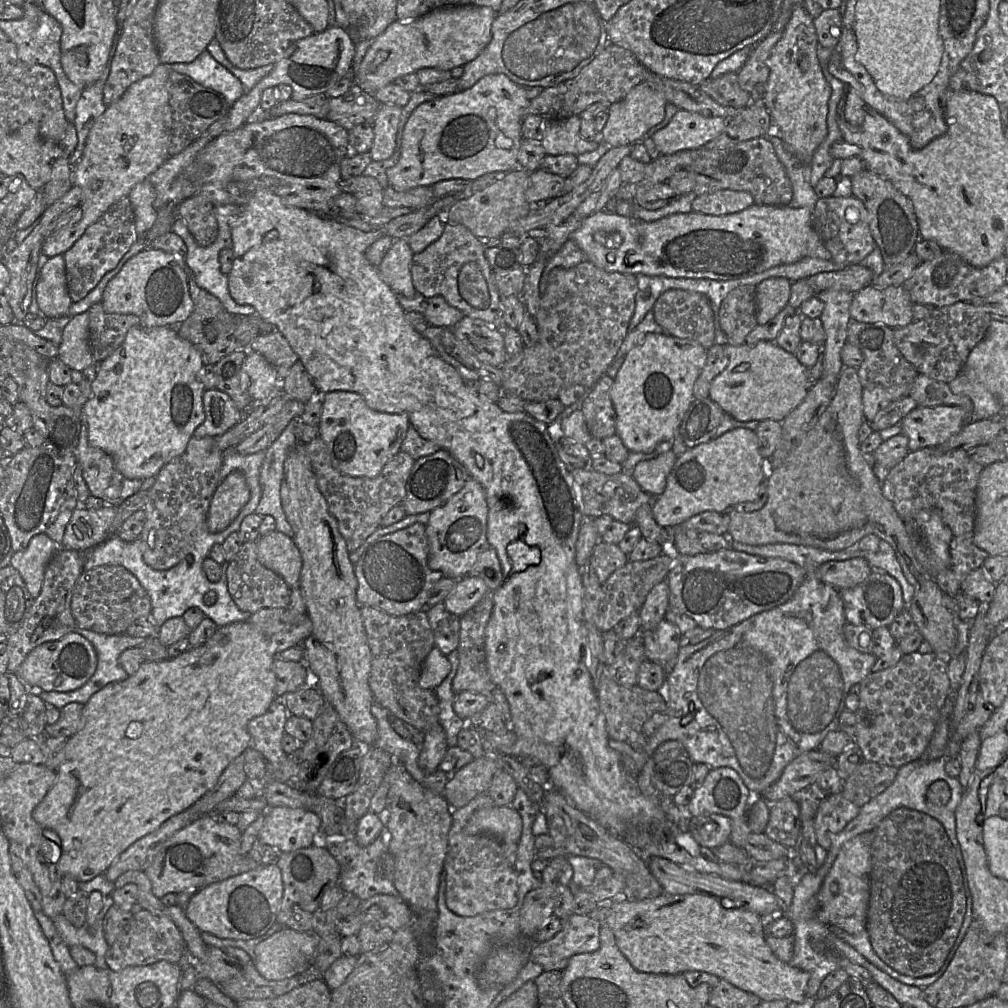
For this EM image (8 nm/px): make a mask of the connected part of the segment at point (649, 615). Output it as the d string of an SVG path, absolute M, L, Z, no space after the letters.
M666 579L649 592L639 610L641 631L654 629L665 618L669 606L669 588Z

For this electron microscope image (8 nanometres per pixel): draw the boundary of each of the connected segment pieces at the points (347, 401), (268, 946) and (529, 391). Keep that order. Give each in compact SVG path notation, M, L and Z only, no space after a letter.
M334 391L321 396L322 413L318 436L325 443L332 466L351 477L374 478L401 451L410 420L407 414L387 414L370 409L361 395Z
M283 928L254 948L252 962L267 980L284 980L301 974L312 964L317 948L314 933Z
M588 260L568 269L554 268L549 275L546 291L540 297L535 316L539 339L533 346L524 346L521 352L507 358L503 364L503 394L514 395L526 402L539 402L558 399L559 391L570 385L582 385L591 390L606 374L628 333L637 291L636 275L607 272Z

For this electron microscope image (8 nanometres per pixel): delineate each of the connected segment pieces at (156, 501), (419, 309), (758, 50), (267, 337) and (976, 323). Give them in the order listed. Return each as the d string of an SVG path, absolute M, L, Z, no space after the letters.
M214 437L192 438L185 451L164 465L155 476L155 483L148 490L148 500L143 508L145 521L140 534L142 555L145 563L154 570L168 570L191 553L196 535L206 527L207 513L211 499L220 484L220 469L223 463L221 451Z
M416 291L413 297L398 296L398 300L406 313L422 314L431 326L453 328L464 317L460 310L450 306L441 296L427 298Z
M772 31L757 44L742 68L736 72L739 85L743 90L750 93L756 84L767 82L769 68L766 61L782 34L783 31Z
M277 330L259 334L248 345L248 348L264 356L270 364L276 367L282 365L291 367L299 362L298 355L291 348L285 336Z
M970 302L936 307L922 320L893 329L894 342L903 357L919 374L949 384L964 366L973 348L985 337L992 321L991 314Z

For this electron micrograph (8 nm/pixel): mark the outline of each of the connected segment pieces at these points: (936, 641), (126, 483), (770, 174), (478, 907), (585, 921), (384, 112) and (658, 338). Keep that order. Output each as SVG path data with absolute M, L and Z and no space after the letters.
M843 366L836 382L833 399L817 423L803 437L787 459L779 467L772 468L770 477L767 479L764 476L764 480L767 481L768 493L764 507L759 511L748 513L742 511L744 503L734 505L727 535L730 541L750 545L790 543L828 551L857 548L857 543L863 537L869 534L876 535L893 548L903 575L914 589L912 601L906 608L917 627L917 631L923 636L924 641L931 645L932 653L950 660L958 638L956 616L943 605L941 589L916 559L904 521L899 517L892 503L883 496L881 483L872 470L872 461L868 455L864 455L860 451L858 431L865 420L862 406L863 388L857 369Z
M82 411L82 418L79 442L74 454L82 467L83 478L92 496L101 498L108 505L119 506L125 499L140 490L142 480L126 478L115 468L112 458L107 453L89 445L88 426L84 411Z
M767 137L739 142L723 149L696 149L695 151L698 151L697 158L685 170L691 171L695 175L696 185L693 193L696 196L729 189L750 193L753 196L754 203L758 205L788 206L792 200L792 183Z
M487 793L473 798L467 805L453 809L452 824L443 863L448 909L460 917L473 917L484 912L509 909L517 903L517 844L503 842L486 834L469 835L466 825L472 814L480 809L496 806Z
M571 914L562 921L559 933L534 945L530 961L541 965L545 972L563 971L572 956L599 949L600 927L594 916Z
M380 104L372 122L374 139L369 150L372 161L390 158L395 150L395 138L402 107Z
M648 333L643 339L640 339L638 344L627 353L624 362L621 368L619 369L616 378L614 379L614 384L612 385L610 396L616 412L616 434L621 438L623 445L630 452L650 453L654 451L657 445L661 442L666 442L674 439L675 432L678 430L685 413L687 412L691 403L694 400L694 383L706 363L706 354L707 349L705 349L701 344L699 344L695 340L681 339L669 335L667 333Z

